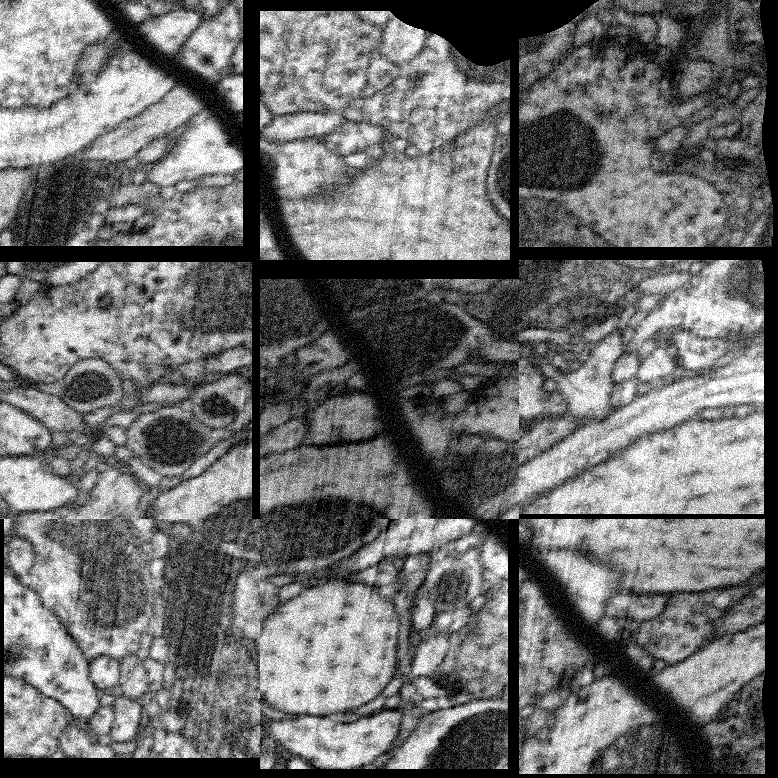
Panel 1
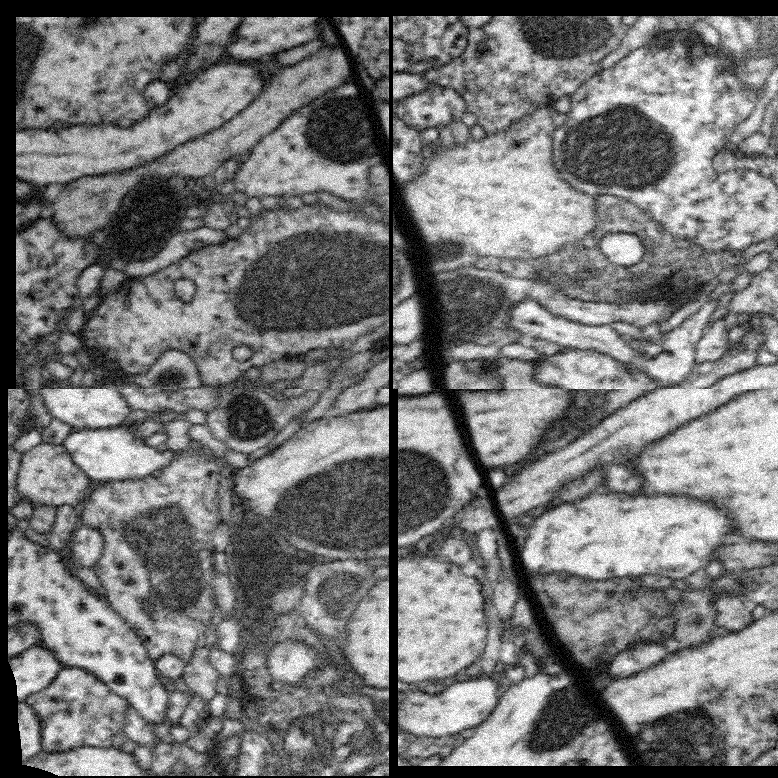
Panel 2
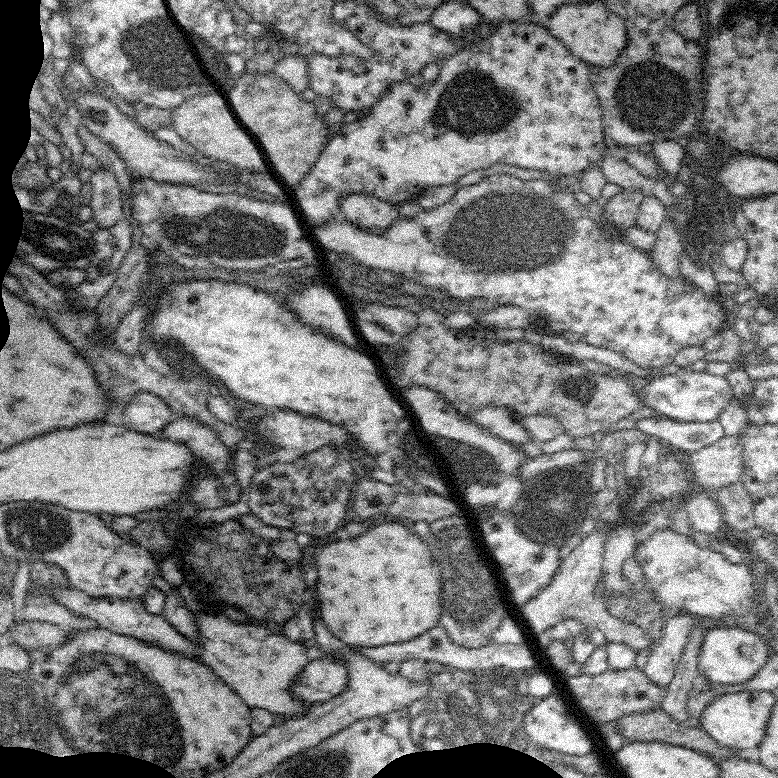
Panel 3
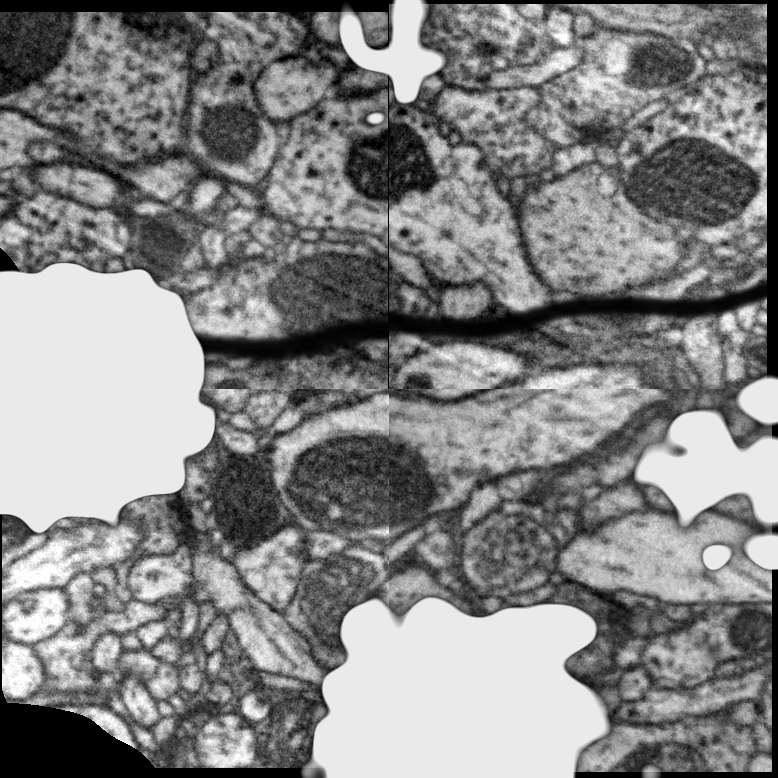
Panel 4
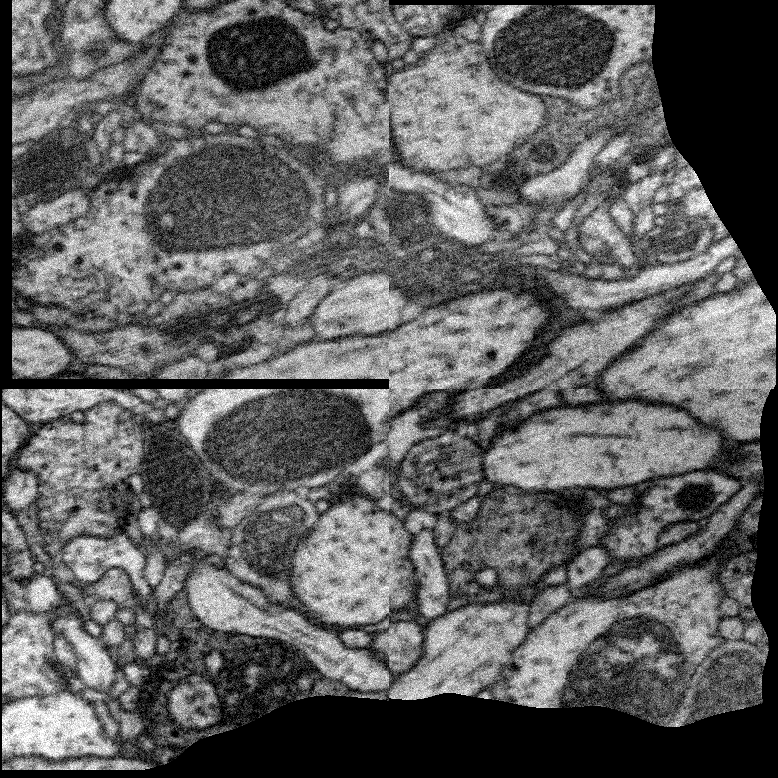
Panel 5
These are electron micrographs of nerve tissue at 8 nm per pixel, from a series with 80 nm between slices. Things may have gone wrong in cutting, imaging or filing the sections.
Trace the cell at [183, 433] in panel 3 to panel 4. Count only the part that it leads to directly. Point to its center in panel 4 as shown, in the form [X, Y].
[620, 499]

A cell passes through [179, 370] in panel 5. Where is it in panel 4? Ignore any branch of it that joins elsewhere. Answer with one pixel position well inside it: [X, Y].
[265, 409]

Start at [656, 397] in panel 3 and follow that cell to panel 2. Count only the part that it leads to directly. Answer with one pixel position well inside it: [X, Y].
[85, 404]

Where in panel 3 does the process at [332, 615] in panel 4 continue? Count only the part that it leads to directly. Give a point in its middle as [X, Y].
[480, 588]

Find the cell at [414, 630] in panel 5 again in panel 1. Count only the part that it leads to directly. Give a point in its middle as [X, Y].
[333, 746]

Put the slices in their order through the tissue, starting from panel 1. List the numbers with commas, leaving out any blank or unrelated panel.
1, 2, 5, 4, 3

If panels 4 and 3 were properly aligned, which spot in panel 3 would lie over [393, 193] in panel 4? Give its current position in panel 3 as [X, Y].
[466, 128]

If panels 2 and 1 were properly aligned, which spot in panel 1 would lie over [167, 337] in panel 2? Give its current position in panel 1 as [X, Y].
[86, 350]

